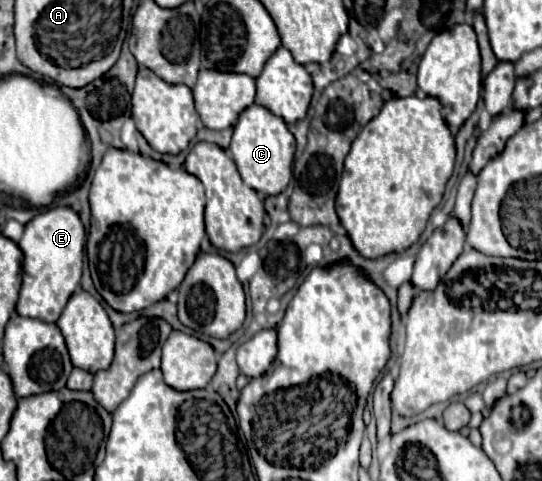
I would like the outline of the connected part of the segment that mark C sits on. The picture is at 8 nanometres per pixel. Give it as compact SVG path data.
M251 104L239 116L239 122L233 130L229 152L239 168L241 180L263 194L279 194L287 188L291 180L291 164L295 154L295 138L289 132L283 118L277 118L261 104Z

